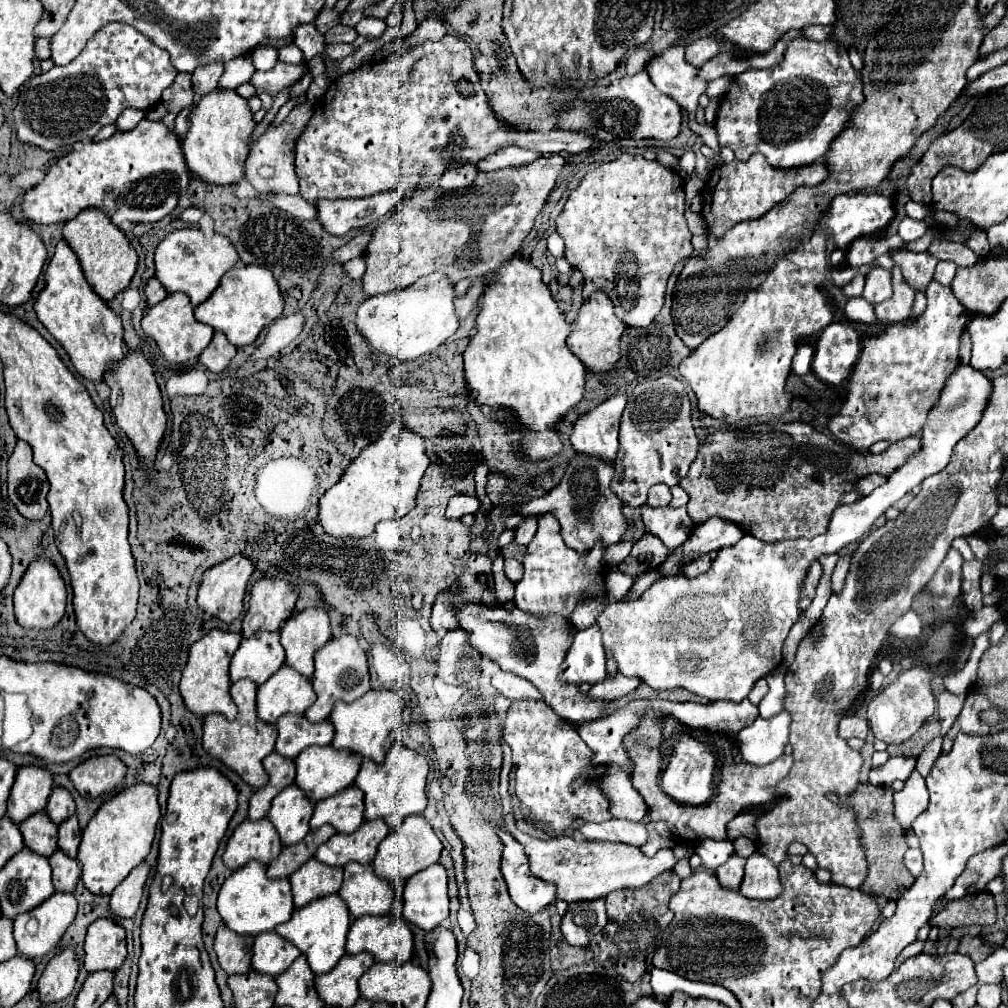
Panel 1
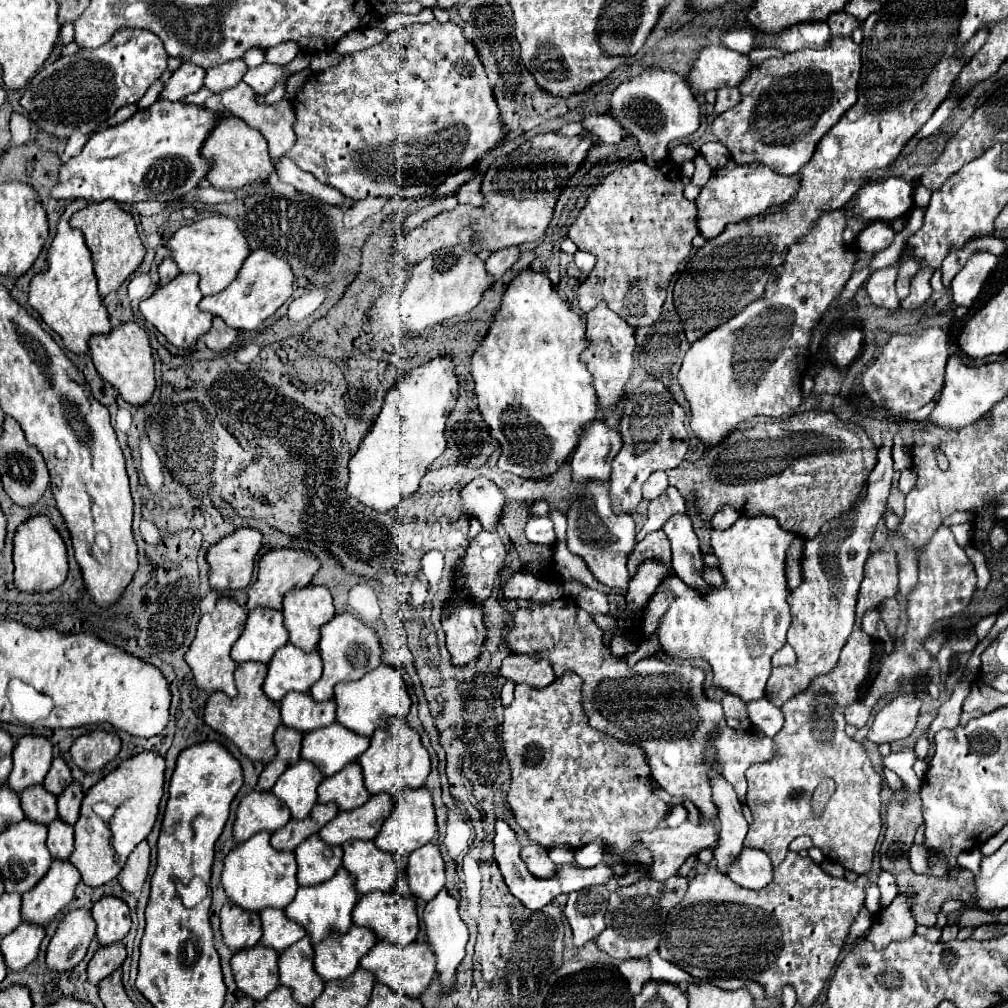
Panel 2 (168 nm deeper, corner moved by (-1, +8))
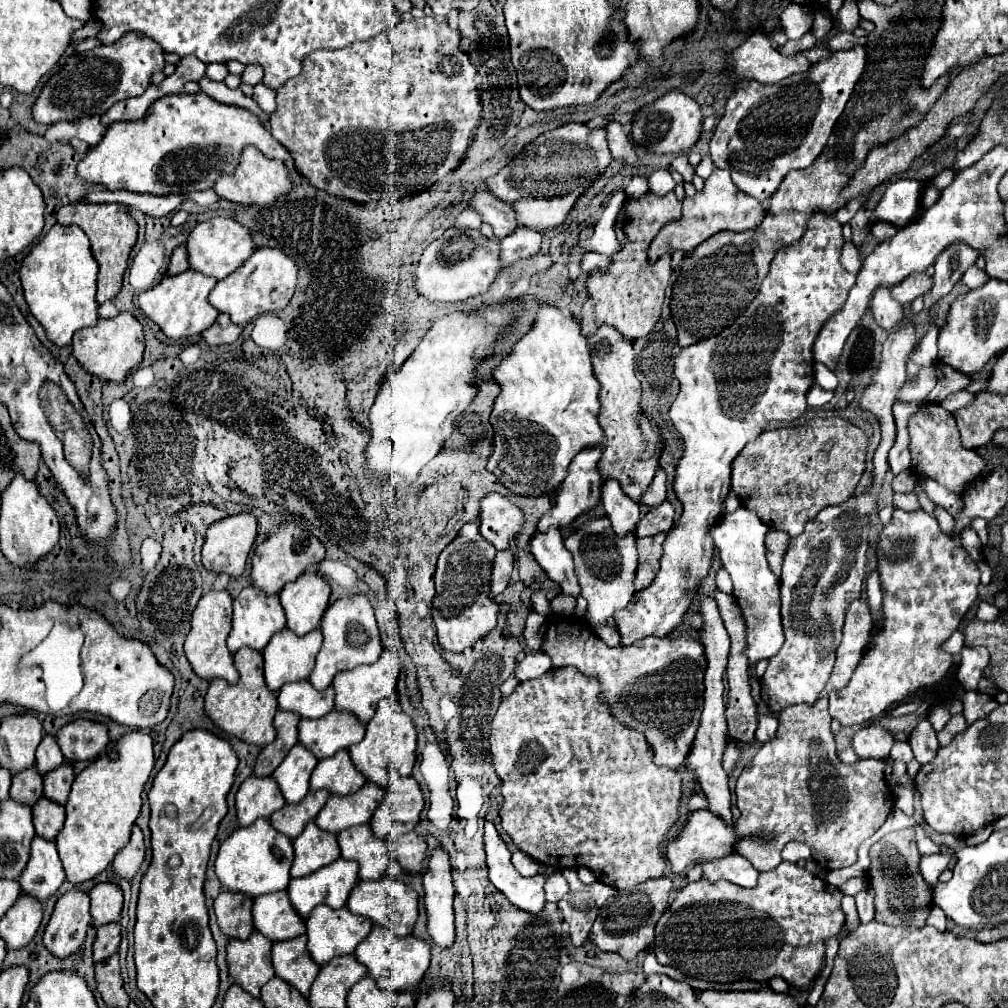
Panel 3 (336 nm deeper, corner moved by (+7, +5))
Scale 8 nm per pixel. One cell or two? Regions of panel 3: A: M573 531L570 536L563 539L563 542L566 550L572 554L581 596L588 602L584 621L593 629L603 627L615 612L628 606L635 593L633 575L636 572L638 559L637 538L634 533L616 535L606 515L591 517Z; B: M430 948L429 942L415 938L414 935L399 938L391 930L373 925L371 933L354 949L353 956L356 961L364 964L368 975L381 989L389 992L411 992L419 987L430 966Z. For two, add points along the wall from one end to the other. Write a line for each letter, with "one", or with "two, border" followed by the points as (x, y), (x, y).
A: one
B: one

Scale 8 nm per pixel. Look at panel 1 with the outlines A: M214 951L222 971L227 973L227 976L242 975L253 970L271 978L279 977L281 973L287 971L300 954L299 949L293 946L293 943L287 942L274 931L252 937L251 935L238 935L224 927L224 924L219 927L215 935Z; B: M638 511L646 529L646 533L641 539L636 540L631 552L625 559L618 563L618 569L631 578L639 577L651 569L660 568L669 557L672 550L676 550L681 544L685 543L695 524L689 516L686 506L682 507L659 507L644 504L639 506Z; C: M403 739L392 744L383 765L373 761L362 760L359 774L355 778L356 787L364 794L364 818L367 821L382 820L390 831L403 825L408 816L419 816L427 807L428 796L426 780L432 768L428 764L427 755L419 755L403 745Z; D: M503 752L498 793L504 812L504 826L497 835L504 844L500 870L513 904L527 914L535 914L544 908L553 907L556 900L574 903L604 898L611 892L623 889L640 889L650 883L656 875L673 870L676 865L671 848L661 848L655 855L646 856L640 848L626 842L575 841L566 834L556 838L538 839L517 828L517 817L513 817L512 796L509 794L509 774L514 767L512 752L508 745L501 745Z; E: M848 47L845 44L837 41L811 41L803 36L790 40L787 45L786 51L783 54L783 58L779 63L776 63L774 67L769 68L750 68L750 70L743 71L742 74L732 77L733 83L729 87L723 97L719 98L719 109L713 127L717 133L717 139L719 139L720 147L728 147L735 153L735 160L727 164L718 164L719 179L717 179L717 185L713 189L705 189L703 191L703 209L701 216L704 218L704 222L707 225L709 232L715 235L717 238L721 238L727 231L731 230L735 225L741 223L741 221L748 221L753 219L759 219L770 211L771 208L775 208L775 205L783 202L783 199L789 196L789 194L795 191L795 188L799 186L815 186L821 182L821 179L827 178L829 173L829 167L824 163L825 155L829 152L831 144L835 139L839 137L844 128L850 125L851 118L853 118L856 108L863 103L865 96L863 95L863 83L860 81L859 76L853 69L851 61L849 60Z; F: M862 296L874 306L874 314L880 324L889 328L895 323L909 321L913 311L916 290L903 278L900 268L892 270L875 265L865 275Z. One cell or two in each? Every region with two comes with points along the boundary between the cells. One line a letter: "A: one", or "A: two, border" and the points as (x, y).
A: two, border (254, 937), (250, 959), (252, 969)
B: two, border (646, 532), (654, 534), (671, 550)
C: one
D: two, border (502, 827), (523, 845), (530, 871), (554, 885), (554, 897), (556, 899)
E: two, border (736, 158), (744, 161), (758, 152), (769, 164), (780, 169), (792, 169), (822, 161)
F: two, border (892, 270), (891, 296), (873, 305)

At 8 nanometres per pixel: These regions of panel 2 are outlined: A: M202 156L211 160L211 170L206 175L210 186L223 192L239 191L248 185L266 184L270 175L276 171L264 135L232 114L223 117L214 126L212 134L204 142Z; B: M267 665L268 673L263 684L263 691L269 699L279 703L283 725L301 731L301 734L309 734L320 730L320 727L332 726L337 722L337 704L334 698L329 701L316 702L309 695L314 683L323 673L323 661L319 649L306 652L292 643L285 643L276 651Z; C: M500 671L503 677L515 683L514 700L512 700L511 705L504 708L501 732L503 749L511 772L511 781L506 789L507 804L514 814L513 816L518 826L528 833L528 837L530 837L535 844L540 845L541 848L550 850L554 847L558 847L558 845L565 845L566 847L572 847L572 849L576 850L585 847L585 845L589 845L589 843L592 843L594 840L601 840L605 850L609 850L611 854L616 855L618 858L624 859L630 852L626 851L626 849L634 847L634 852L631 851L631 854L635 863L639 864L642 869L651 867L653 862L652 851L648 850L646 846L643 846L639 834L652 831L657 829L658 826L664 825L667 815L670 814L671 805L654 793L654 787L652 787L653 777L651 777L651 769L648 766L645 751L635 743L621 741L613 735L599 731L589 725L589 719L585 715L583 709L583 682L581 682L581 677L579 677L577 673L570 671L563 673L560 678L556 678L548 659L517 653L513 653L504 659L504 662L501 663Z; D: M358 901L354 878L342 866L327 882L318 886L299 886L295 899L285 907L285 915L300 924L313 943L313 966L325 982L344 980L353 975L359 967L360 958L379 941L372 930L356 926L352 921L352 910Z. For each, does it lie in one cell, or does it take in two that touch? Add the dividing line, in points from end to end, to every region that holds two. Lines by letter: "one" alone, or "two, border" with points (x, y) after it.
A: one
B: two, border (308, 694), (291, 691), (279, 704)
C: two, border (557, 678), (554, 678), (543, 687), (530, 686), (525, 682), (515, 684)
D: two, border (353, 922), (345, 931), (330, 932), (313, 946)

